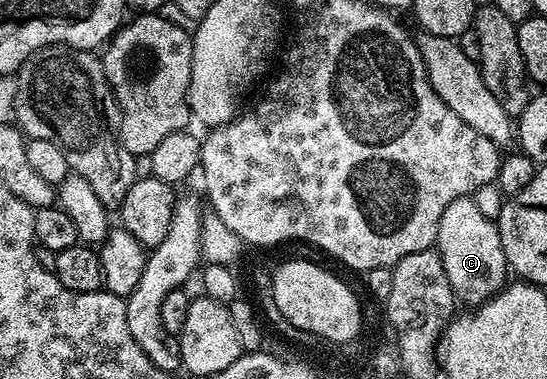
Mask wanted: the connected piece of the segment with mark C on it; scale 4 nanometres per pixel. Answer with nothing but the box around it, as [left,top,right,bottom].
[436,196,508,306]

